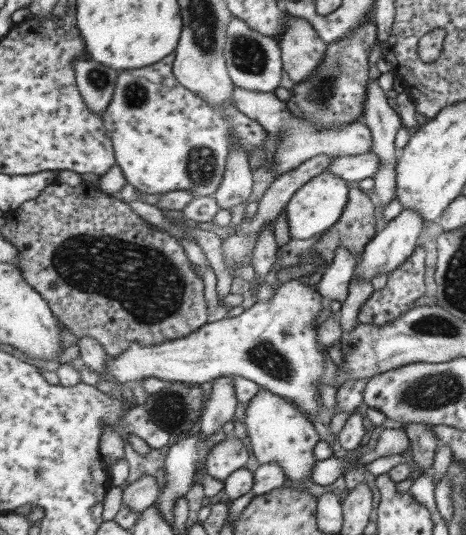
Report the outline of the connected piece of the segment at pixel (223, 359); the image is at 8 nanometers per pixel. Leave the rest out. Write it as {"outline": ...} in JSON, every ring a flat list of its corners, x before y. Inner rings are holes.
{"outline":[[298,278,291,279,285,283,279,284,277,289,274,289,273,296,268,300,257,300,249,309,244,310,240,315,235,316,235,318,225,317,222,320,217,320,217,322,209,322,205,325,197,328,195,331,190,332,187,336,182,336,181,338,174,338,173,340,166,340,161,344,149,344,148,346,139,346,134,342,128,346,127,350,124,350,121,354,117,356,106,355,106,361,104,364,104,373,110,374,113,378,120,383,130,383,134,384,135,381,139,381,141,378,158,378,163,381,183,383,183,382,193,382,193,384,201,384,203,382,212,381,214,378,220,376,233,375,235,377,239,376,241,378,246,378,255,382,260,387,264,387,271,391,273,394,279,395,281,398,290,398,295,404,298,410,303,412,303,416,309,422,311,422,310,414,315,414,318,408,317,397,319,397,317,392,317,378,323,374,325,370,325,364,323,363,323,355,325,354,325,349,323,349,320,344,315,340,317,325,314,325,317,313,327,305,327,300,321,296,316,291,316,285,309,287,309,285,303,285,297,281]]}

